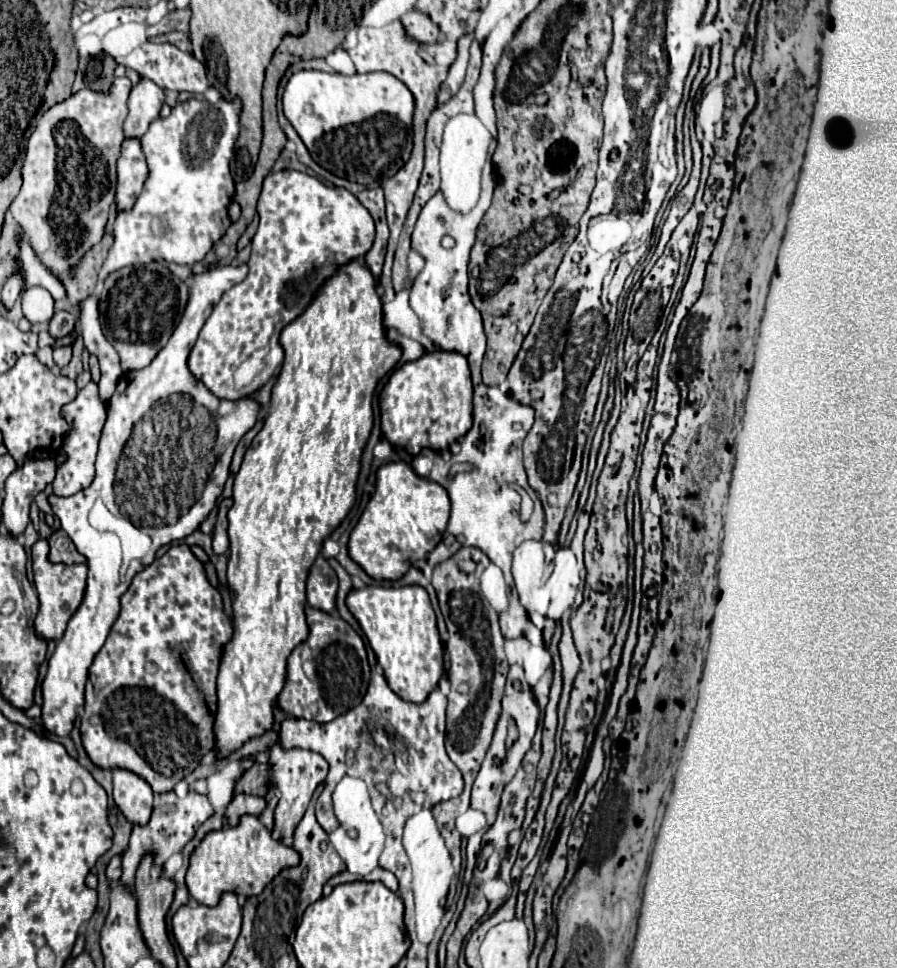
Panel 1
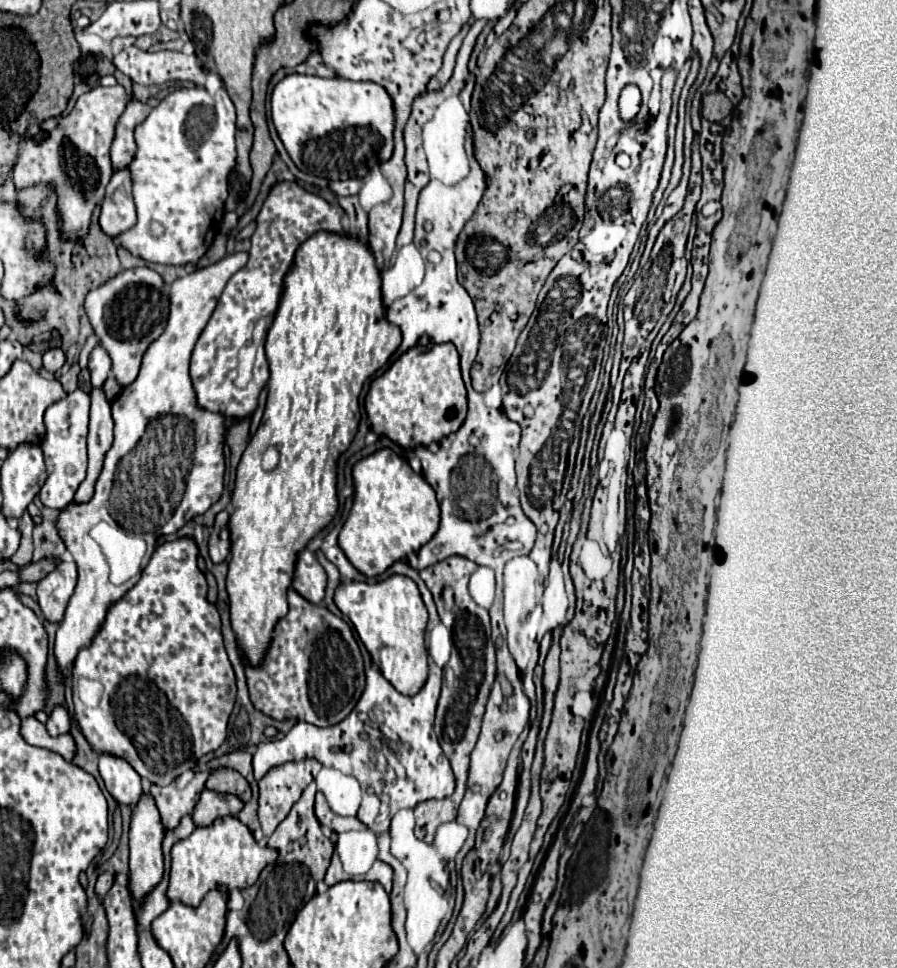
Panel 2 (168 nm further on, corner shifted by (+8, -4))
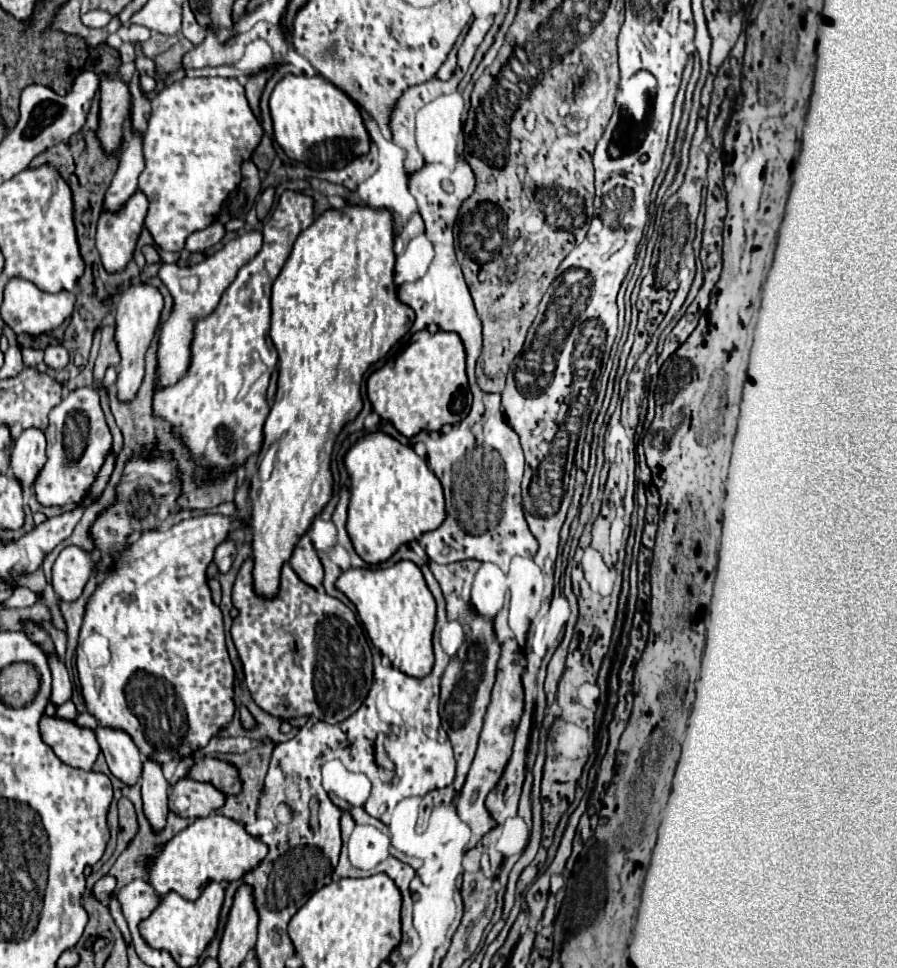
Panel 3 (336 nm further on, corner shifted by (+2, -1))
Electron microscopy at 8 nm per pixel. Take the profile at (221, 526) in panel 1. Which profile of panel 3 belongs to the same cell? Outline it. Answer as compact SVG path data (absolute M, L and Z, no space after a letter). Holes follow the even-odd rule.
M226 539L226 541L222 541L222 543L216 547L214 561L216 561L216 565L218 565L218 569L220 569L222 573L226 573L226 571L230 569L234 557L236 557L236 545L234 545L232 539Z

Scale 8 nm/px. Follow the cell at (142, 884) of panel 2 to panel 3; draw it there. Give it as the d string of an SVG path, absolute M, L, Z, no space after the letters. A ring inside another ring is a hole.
M150 759L144 761L142 769L142 803L144 815L154 833L164 831L168 817L168 781L162 775L162 767Z

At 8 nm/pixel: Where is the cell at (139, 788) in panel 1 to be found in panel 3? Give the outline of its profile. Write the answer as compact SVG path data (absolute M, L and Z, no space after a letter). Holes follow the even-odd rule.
M98 727L96 737L106 757L110 773L116 779L120 779L124 785L130 787L136 785L142 775L142 759L130 735L124 735L124 731L116 731L108 727Z

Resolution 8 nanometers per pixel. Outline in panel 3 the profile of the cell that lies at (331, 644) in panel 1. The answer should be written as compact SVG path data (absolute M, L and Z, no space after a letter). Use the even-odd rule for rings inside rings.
M252 559L242 565L236 577L232 601L238 609L238 617L232 625L232 639L244 665L248 691L258 707L282 721L314 715L332 725L348 719L360 709L372 687L372 653L362 625L342 601L322 595L314 587L306 585L288 563L282 567L280 595L272 601L260 599L252 591Z

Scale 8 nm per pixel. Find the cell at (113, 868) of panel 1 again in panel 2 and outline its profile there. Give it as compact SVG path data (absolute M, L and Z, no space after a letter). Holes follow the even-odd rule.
M110 872L100 874L98 880L96 880L96 894L102 898L102 896L112 888L112 884L114 884L114 876L112 876Z

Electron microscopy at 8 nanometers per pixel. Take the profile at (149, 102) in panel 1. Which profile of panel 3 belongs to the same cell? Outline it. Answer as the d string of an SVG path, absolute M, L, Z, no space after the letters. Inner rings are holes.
M132 129L130 137L126 141L126 147L120 155L118 171L112 179L112 185L106 191L104 209L116 211L120 209L128 197L138 189L138 175L144 169L144 151L142 151L142 133Z

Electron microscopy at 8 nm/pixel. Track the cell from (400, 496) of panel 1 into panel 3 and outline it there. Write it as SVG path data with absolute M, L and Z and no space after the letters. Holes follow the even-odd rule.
M380 431L370 433L346 453L344 463L352 481L346 529L356 553L368 565L388 561L400 545L412 543L424 531L434 531L444 523L442 485L410 445L402 445Z

